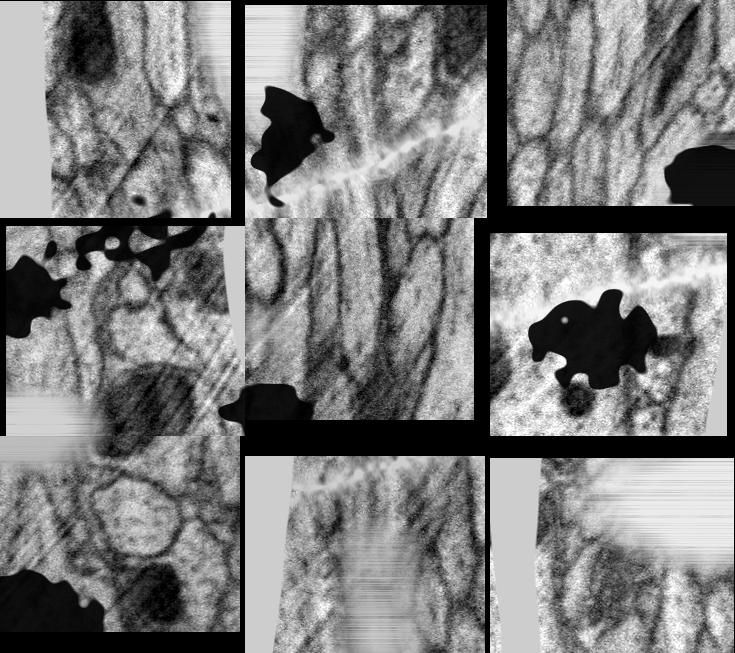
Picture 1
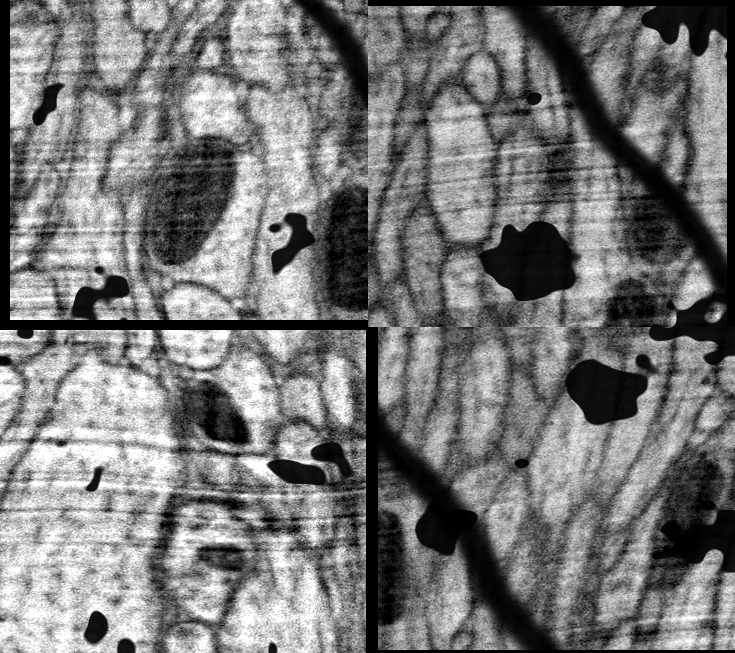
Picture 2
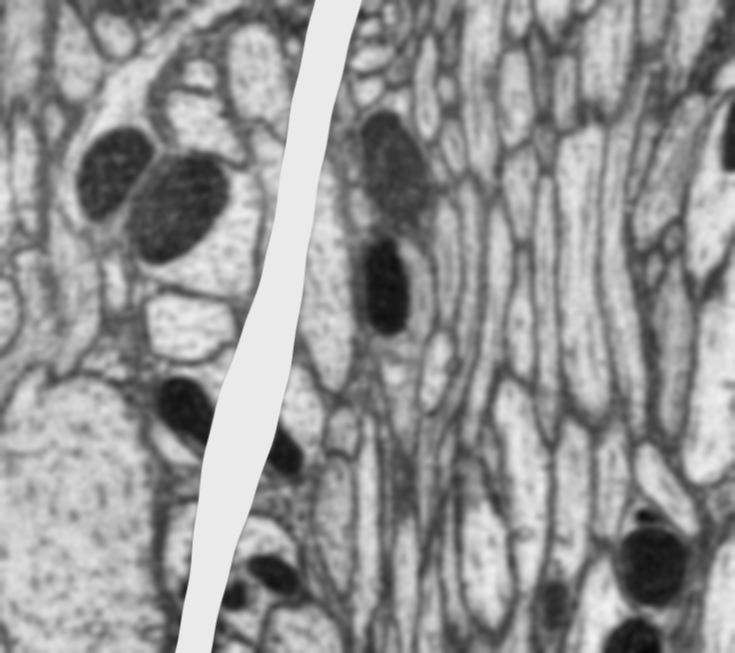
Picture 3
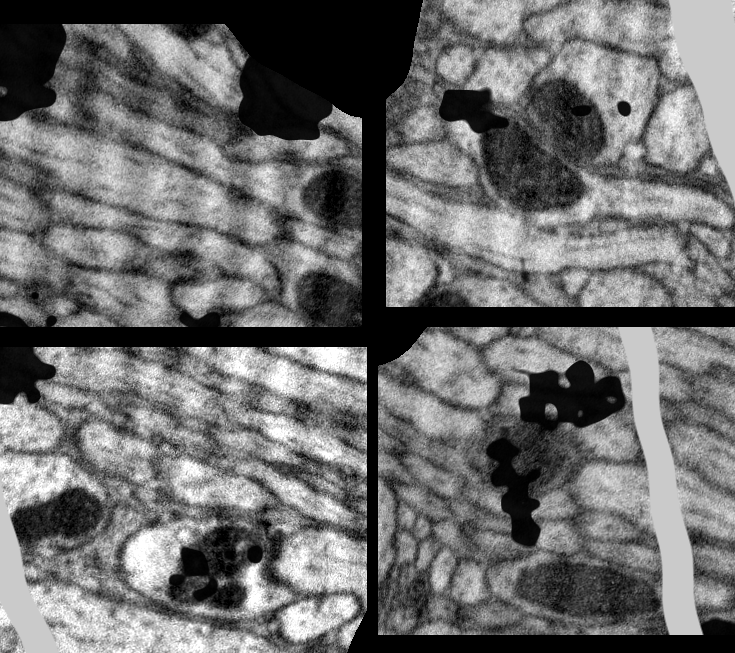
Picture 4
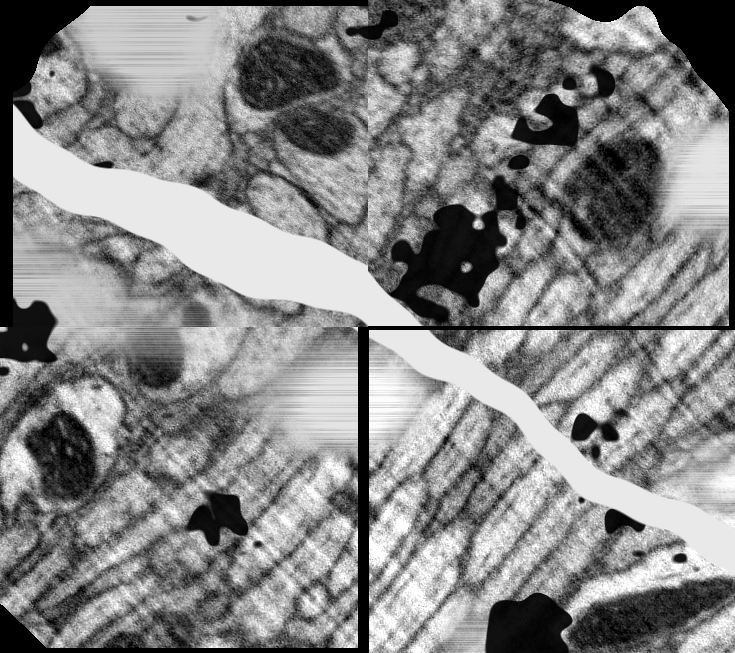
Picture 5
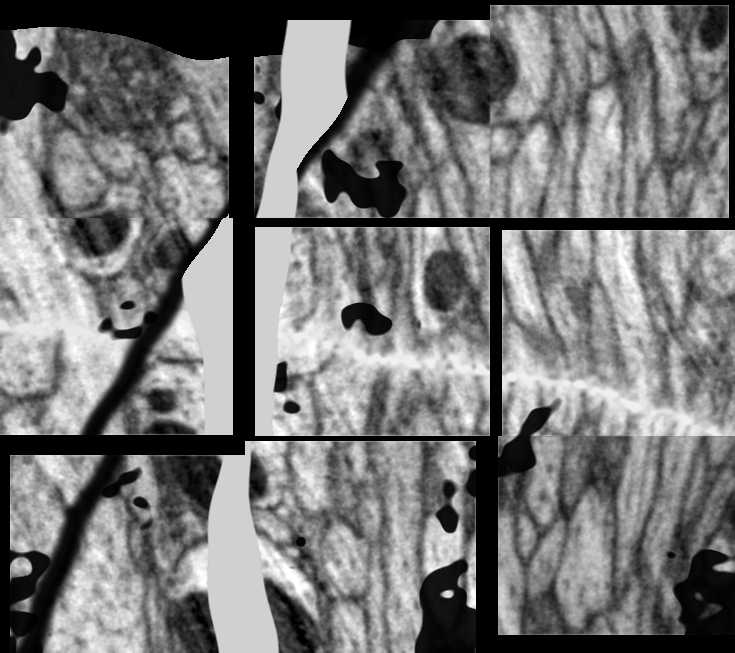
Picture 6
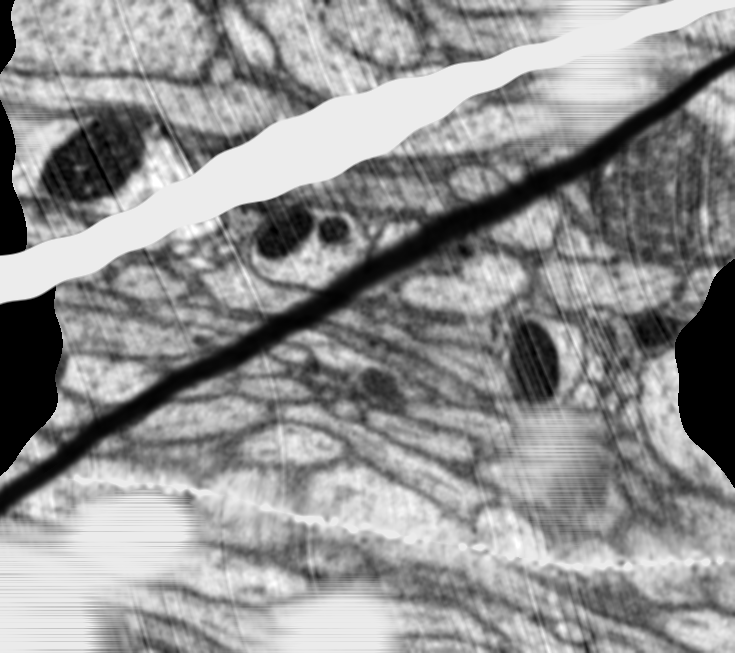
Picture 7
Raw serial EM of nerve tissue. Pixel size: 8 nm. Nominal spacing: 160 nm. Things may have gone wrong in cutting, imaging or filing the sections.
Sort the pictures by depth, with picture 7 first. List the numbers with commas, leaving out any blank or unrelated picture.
7, 6, 5, 4, 3, 2, 1

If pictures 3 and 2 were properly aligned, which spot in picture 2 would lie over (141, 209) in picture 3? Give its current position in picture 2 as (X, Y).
(162, 210)

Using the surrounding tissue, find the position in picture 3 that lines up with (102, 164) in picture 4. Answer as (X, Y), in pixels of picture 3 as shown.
(587, 358)

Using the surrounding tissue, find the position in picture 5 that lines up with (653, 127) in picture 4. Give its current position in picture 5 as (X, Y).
(287, 180)

